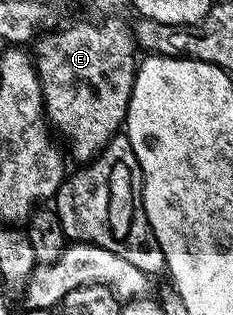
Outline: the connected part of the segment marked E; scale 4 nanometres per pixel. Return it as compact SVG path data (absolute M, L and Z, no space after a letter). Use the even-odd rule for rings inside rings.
M104 17L101 21L76 21L49 31L34 42L34 64L40 77L40 95L45 118L53 130L64 136L67 152L76 163L87 163L99 155L111 137L121 132L128 116L128 104L136 78L138 46L129 22L120 17Z

